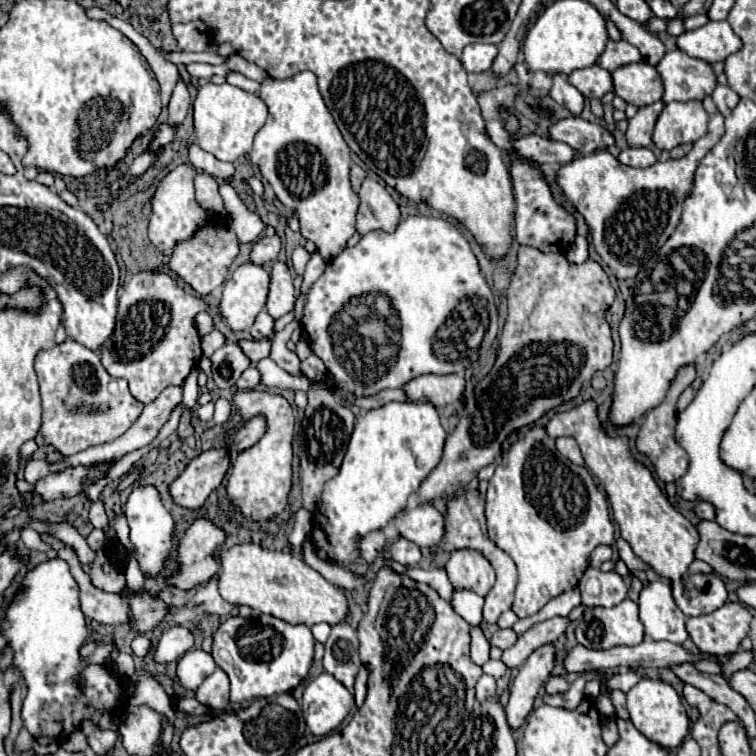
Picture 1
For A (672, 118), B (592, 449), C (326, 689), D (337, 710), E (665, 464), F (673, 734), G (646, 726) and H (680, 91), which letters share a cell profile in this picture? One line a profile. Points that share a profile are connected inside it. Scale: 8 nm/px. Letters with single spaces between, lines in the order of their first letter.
A
B
C D
E
F G
H

